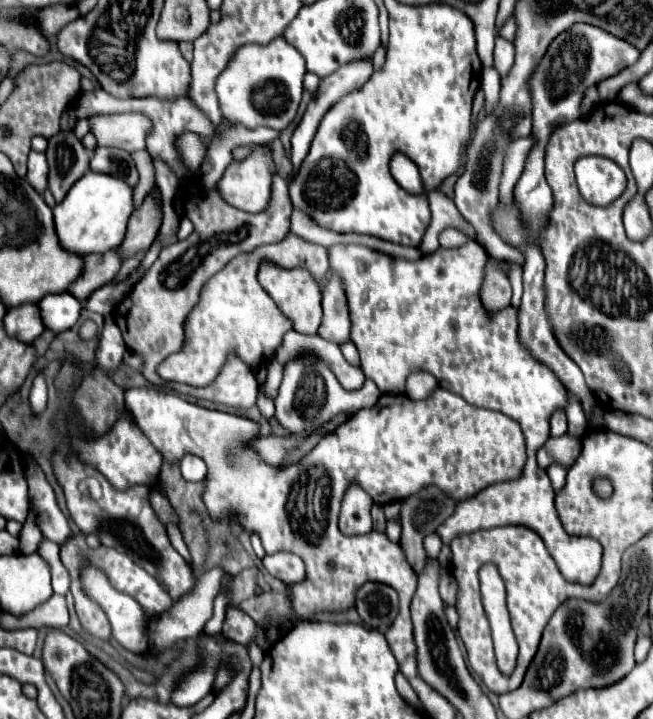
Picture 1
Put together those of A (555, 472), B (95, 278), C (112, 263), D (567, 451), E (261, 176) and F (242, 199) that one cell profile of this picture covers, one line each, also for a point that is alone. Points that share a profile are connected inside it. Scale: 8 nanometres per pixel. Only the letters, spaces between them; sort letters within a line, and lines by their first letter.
A
B C
D
E F

